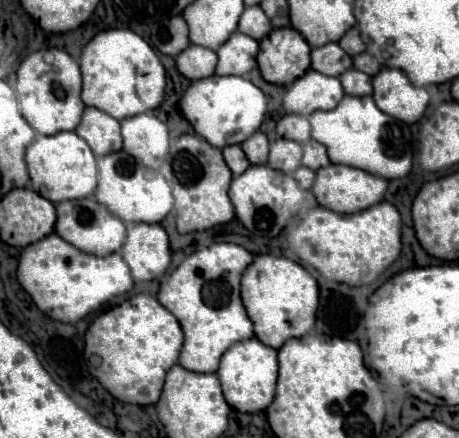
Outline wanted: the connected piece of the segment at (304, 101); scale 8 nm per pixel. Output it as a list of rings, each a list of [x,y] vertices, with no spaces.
[[[308,70],[306,76],[294,80],[284,94],[284,110],[310,116],[316,110],[332,110],[342,100],[344,90],[338,78]]]

